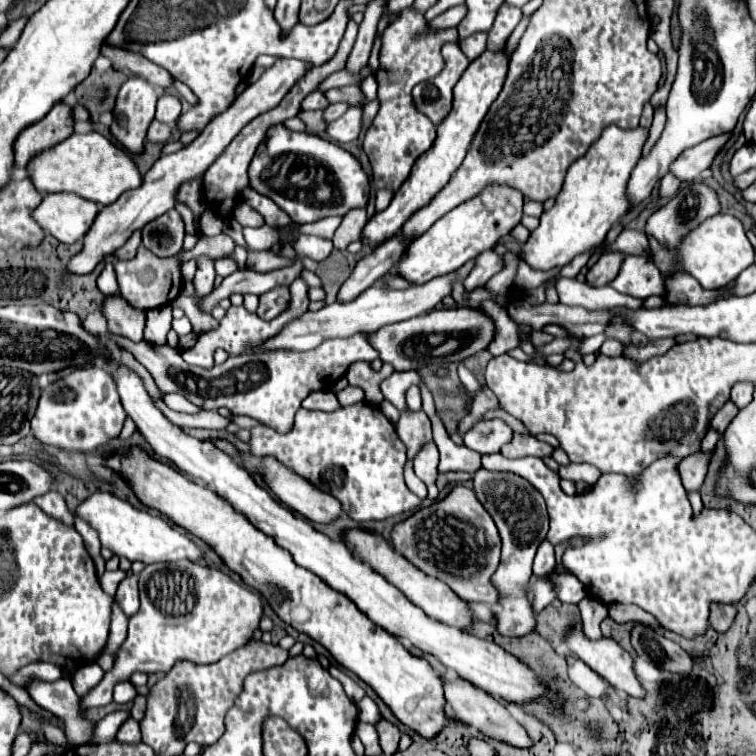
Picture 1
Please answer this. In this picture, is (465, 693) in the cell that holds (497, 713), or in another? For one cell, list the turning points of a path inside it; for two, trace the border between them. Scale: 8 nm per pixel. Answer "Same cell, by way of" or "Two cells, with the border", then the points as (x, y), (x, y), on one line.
Same cell, by way of (490, 710)

